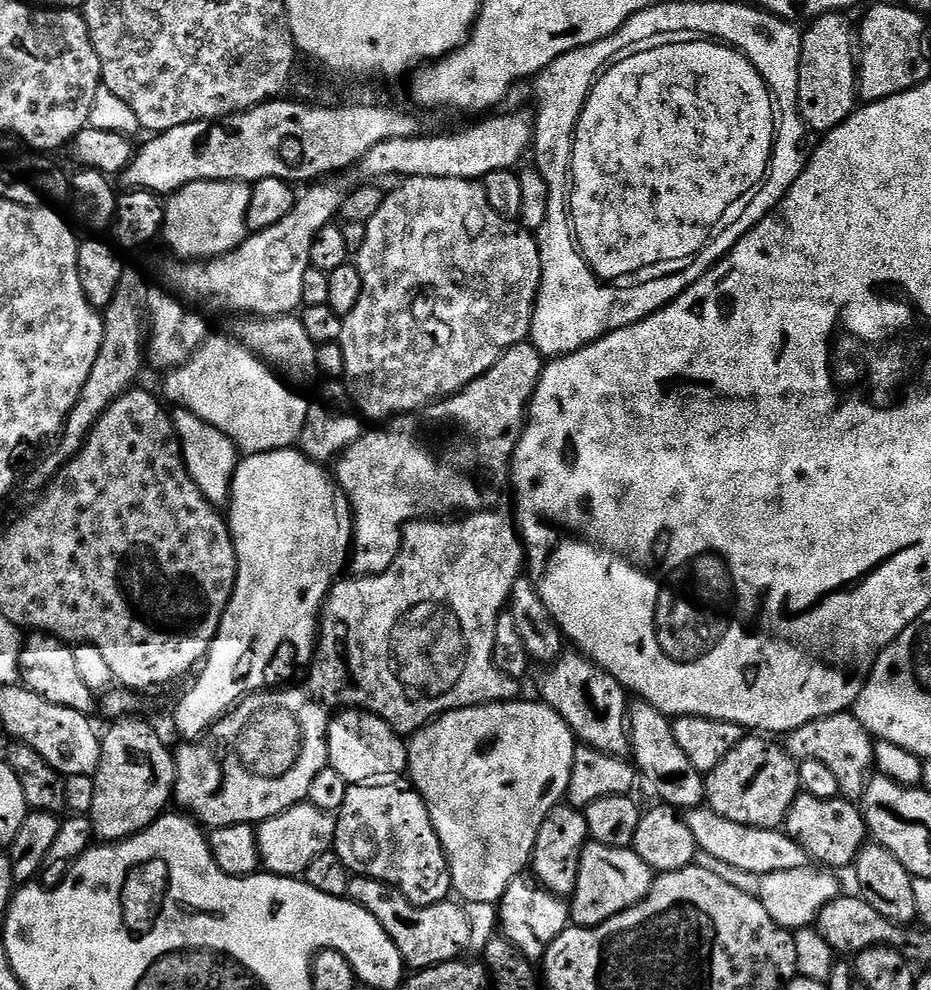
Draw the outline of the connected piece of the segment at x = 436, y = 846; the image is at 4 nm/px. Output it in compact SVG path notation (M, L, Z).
M373 782L353 784L342 802L336 821L336 842L334 850L348 871L356 876L369 876L394 886L414 906L425 908L445 903L453 895L452 870L448 854L430 818L430 810L422 794L415 787L403 788L400 782Z

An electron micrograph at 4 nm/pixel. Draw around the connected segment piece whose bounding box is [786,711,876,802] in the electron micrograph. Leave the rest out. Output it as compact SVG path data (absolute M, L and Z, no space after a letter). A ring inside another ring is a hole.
M851 711L839 712L826 718L818 718L814 722L806 722L806 726L798 726L798 730L787 733L786 747L788 753L797 762L801 760L817 760L823 762L838 778L840 796L853 802L863 801L864 791L874 775L876 763L876 745L874 737L858 722Z

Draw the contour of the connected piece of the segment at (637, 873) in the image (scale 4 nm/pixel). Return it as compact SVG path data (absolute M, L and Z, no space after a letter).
M590 842L584 848L578 870L578 890L570 897L573 925L593 928L644 900L652 889L654 873L631 848L611 848Z

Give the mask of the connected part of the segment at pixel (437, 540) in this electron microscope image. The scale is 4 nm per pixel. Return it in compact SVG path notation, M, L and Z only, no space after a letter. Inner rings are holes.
M504 510L473 512L463 518L449 520L452 520L449 524L439 524L441 521L436 518L409 520L402 529L400 552L385 572L380 572L377 576L361 575L359 578L352 578L356 580L337 579L332 586L332 591L328 593L328 599L324 602L316 655L307 669L308 681L305 682L304 688L281 686L275 690L250 694L232 712L224 716L203 740L184 742L181 743L180 749L178 747L175 749L176 790L174 800L175 803L178 802L184 807L181 809L185 813L191 814L205 829L211 830L235 824L259 826L262 821L274 818L278 814L290 810L296 804L305 803L314 778L318 778L318 774L322 774L322 770L329 767L328 727L332 721L334 710L343 709L345 706L352 710L370 712L373 716L385 717L397 734L408 738L446 712L458 708L472 708L475 704L512 702L521 695L521 685L514 678L502 674L502 670L498 670L494 662L494 630L498 626L498 618L511 601L514 582L521 579L526 568L526 549L520 538L516 521L509 513L507 516Z

